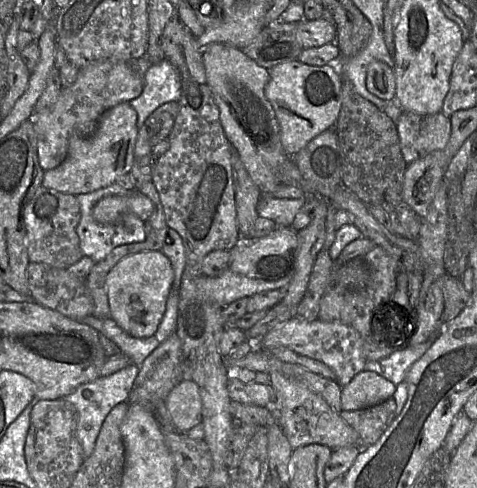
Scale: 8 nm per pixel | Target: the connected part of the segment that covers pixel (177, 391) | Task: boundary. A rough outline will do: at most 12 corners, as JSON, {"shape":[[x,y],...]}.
{"shape":[[192,379],[166,397],[176,431],[201,424],[202,401]]}

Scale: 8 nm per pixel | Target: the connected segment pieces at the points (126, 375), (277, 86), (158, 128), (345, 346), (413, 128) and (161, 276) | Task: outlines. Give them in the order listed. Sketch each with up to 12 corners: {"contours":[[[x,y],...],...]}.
{"contours":[[[135,364],[64,397],[76,413],[84,459],[108,413],[128,402]],[[294,59],[265,95],[294,156],[334,128],[340,73]],[[179,101],[162,104],[138,130],[136,158],[167,139]],[[295,315],[258,346],[286,347],[346,386],[367,363],[352,326]],[[403,110],[395,124],[408,164],[445,148],[450,116]],[[161,251],[125,256],[105,281],[111,318],[154,336],[173,280]]]}

